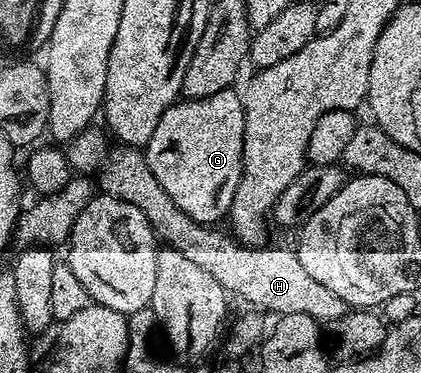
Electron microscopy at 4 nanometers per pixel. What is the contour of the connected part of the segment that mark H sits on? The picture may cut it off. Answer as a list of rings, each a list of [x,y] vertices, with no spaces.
[[[89,129],[78,133],[76,138],[67,144],[68,165],[73,172],[84,177],[92,177],[95,176],[95,171],[100,171],[98,187],[103,194],[113,195],[118,201],[126,201],[126,205],[134,205],[134,209],[138,209],[146,217],[146,221],[152,226],[157,240],[163,246],[172,247],[182,253],[186,260],[194,261],[195,264],[206,269],[229,296],[237,295],[238,298],[245,299],[252,306],[249,308],[255,309],[257,312],[269,313],[268,311],[273,311],[273,316],[276,317],[290,313],[306,313],[306,317],[314,317],[321,325],[331,324],[333,320],[341,319],[343,315],[348,314],[350,310],[348,304],[342,301],[342,297],[338,297],[338,293],[332,292],[326,285],[321,285],[304,268],[302,261],[298,261],[295,250],[291,246],[246,247],[237,243],[231,234],[225,233],[223,235],[222,232],[216,231],[220,229],[215,226],[205,225],[186,217],[186,213],[182,213],[182,209],[178,209],[178,205],[174,205],[174,201],[170,201],[166,189],[162,189],[162,185],[158,185],[158,177],[154,177],[154,173],[150,173],[150,165],[144,160],[143,150],[127,145],[115,145],[116,147],[108,148],[109,136],[107,134],[104,136],[102,132],[96,130]]]

